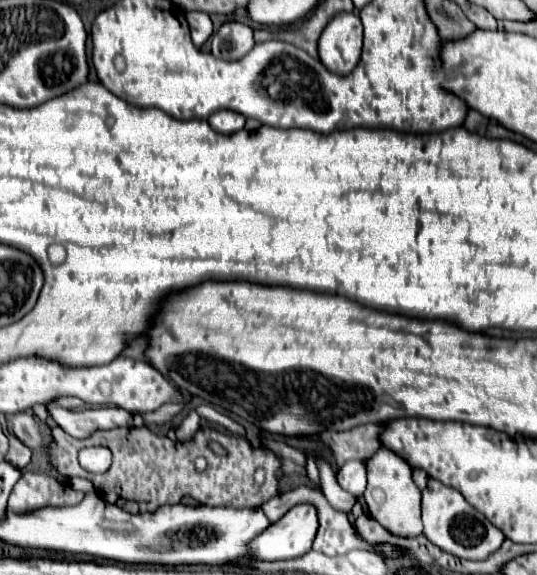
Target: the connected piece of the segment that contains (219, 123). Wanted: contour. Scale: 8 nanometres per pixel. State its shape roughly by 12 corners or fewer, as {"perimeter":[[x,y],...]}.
{"perimeter":[[215,111],[207,121],[223,135],[245,127],[235,111]]}

